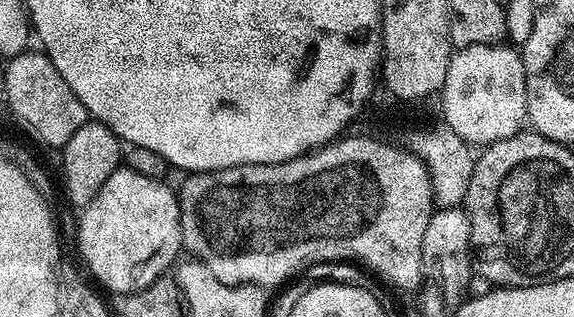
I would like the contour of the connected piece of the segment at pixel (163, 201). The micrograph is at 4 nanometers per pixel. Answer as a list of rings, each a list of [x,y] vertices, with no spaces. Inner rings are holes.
[[[120,165],[100,185],[100,193],[92,197],[87,207],[81,208],[82,220],[76,223],[76,247],[81,262],[83,259],[91,273],[119,297],[143,291],[163,278],[169,272],[166,270],[175,266],[178,251],[183,250],[178,196],[175,188],[164,182]]]

